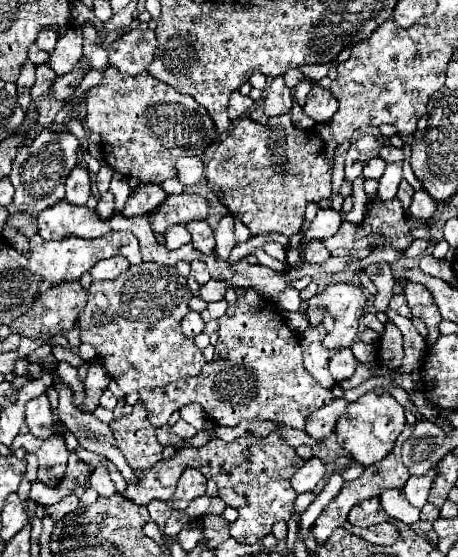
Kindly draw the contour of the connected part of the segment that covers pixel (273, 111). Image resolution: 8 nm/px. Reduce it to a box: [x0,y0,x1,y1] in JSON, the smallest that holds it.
[264,77,292,117]

